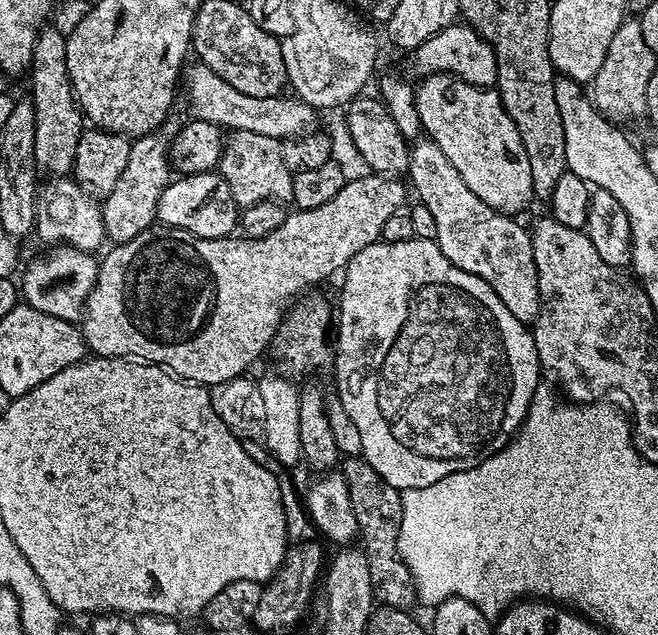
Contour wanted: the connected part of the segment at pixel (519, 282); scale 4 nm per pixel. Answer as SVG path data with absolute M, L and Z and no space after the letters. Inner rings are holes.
M421 138L411 145L406 176L416 187L415 199L430 209L438 226L435 242L442 254L446 254L454 266L489 284L494 294L502 298L502 306L506 306L518 322L535 324L540 313L540 291L531 231L516 221L519 219L486 206L486 202L462 182L462 174L450 166L450 158L438 150L433 140Z

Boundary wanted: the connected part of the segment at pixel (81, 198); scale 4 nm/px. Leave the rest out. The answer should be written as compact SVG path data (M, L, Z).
M52 178L47 183L45 188L43 185L39 189L36 197L35 239L40 239L44 246L67 246L83 252L99 253L106 244L101 201L75 179Z

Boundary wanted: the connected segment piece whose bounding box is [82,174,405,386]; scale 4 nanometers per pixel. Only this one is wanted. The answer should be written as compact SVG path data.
M375 174L364 175L368 176L360 176L357 180L349 179L345 182L342 190L338 190L338 194L334 194L334 198L330 202L326 202L326 206L314 206L314 210L289 211L284 217L282 226L278 226L278 230L274 230L257 240L247 238L236 240L235 235L223 236L222 238L198 238L181 228L153 226L147 228L142 234L138 234L138 238L130 238L130 242L109 247L103 253L103 256L105 255L104 260L102 256L99 261L94 290L89 294L88 300L84 304L82 331L87 351L92 356L135 358L146 364L158 364L161 368L167 368L173 377L205 386L230 382L234 378L245 375L249 371L247 368L267 350L268 344L270 348L276 333L280 331L280 322L284 319L286 309L289 307L288 299L298 295L303 288L308 288L311 284L316 284L319 280L334 275L336 271L337 275L341 270L347 268L349 262L354 258L354 254L358 254L358 250L366 250L366 246L380 240L382 226L386 226L390 214L399 212L405 207L404 188L400 185L399 179Z

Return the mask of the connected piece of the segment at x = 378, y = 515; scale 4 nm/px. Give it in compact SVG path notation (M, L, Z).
M348 458L343 464L342 475L346 490L350 490L350 506L354 506L354 518L358 518L358 540L369 562L375 603L386 608L411 609L411 604L415 605L418 600L416 587L398 550L398 534L402 522L401 489L390 486L390 482L386 482L386 478L382 478L382 474L378 474L378 470L374 470L374 466L370 466L363 458Z

